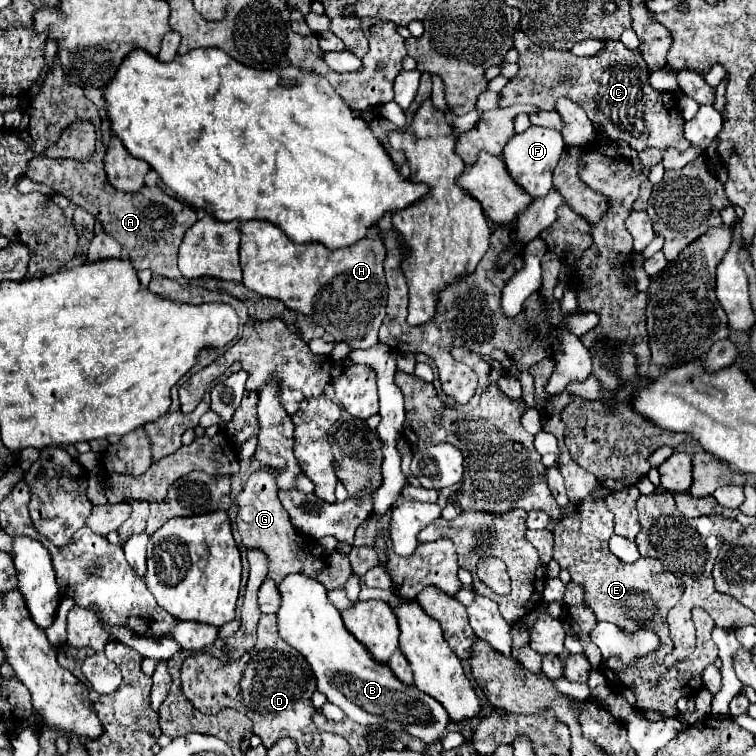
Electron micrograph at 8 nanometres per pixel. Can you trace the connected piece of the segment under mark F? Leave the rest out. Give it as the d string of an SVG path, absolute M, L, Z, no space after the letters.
M529 126L525 132L515 134L505 144L503 162L507 166L509 176L535 200L535 198L547 196L547 192L553 188L551 174L563 152L565 152L565 142L561 138L559 130L551 130L551 128L543 128L543 126Z

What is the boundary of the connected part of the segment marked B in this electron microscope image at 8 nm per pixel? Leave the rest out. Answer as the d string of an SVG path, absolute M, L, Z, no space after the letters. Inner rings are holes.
M287 574L277 588L281 594L281 608L277 612L279 636L305 656L317 678L317 690L323 692L329 702L343 708L347 716L359 724L405 730L427 744L445 734L449 722L447 710L415 686L399 682L389 666L371 658L367 648L343 626L341 612L329 602L323 584L305 574Z

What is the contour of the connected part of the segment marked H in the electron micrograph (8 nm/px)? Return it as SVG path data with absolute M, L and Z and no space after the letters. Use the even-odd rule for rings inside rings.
M251 220L241 224L241 268L243 268L243 284L257 292L259 296L281 300L289 310L311 316L315 324L325 328L337 342L345 342L351 348L371 348L377 344L377 332L387 312L387 284L383 276L383 260L385 246L381 240L363 238L357 244L341 250L327 250L323 244L295 244L291 242L277 226Z

